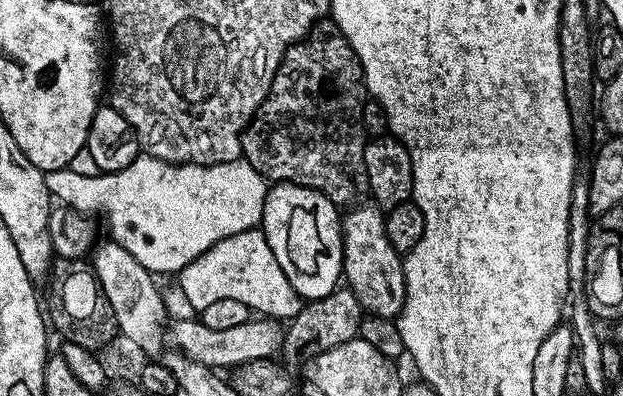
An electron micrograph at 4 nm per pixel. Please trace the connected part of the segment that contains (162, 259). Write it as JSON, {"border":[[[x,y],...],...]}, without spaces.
{"border":[[[139,153],[132,164],[126,165],[122,170],[94,172],[94,175],[90,175],[74,169],[64,168],[45,173],[45,186],[51,197],[57,201],[59,199],[62,201],[59,203],[78,213],[106,214],[111,227],[111,239],[139,260],[145,270],[156,276],[170,272],[177,274],[220,240],[255,229],[262,220],[268,189],[267,179],[243,158],[204,165],[166,162],[150,154]]]}

